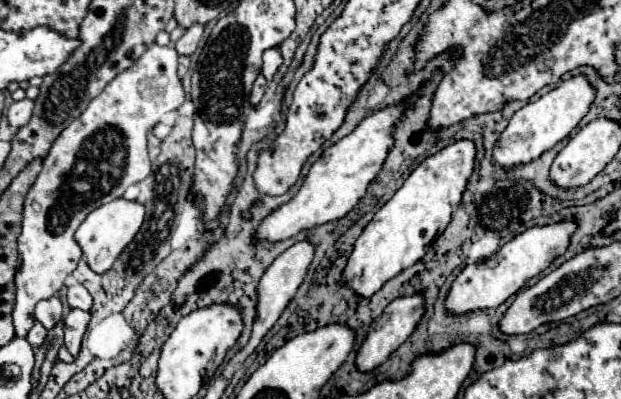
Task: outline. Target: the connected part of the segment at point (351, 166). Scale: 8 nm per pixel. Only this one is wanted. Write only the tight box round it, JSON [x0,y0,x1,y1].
[256,92,418,242]

